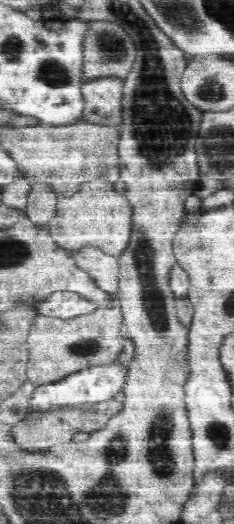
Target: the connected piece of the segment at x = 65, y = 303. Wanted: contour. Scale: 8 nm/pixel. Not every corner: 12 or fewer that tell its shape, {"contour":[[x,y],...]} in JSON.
{"contour":[[50,292],[38,315],[72,319],[97,308],[79,293]]}

